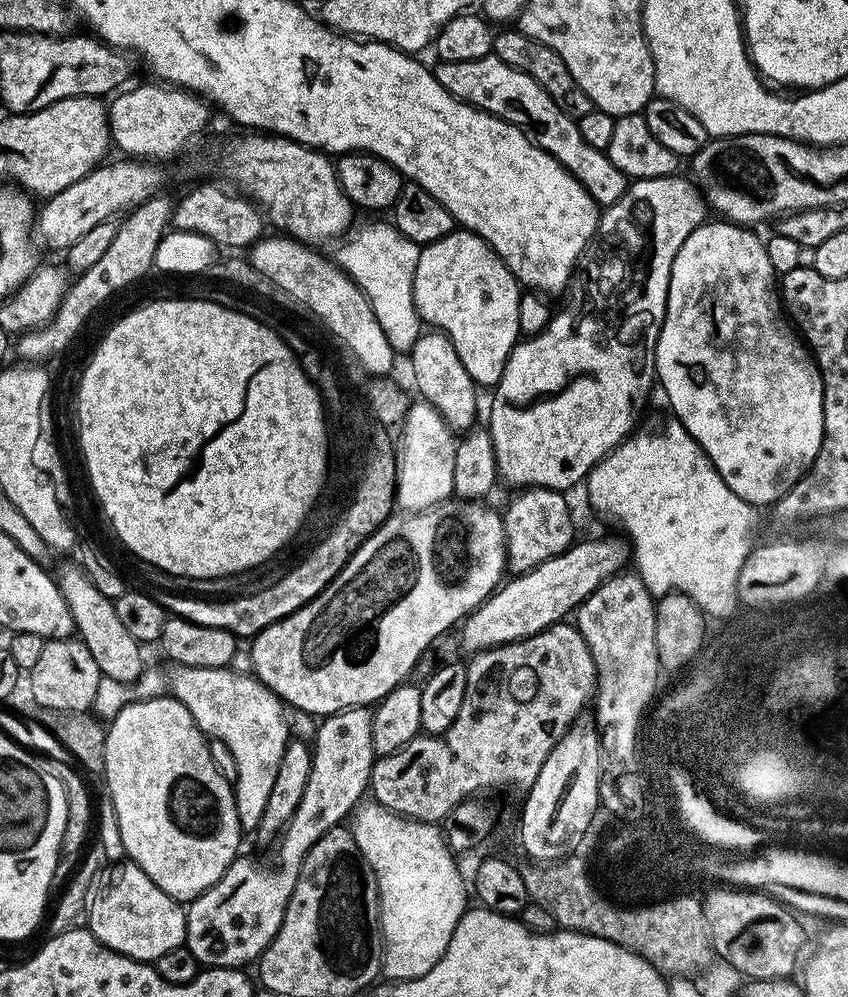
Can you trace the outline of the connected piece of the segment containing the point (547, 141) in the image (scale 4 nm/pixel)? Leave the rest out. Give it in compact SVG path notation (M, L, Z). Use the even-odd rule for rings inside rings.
M483 56L474 62L440 62L435 65L436 80L446 89L451 96L466 101L473 108L481 108L483 112L489 112L491 116L497 116L499 120L508 120L514 126L526 134L526 138L533 140L538 147L546 150L558 161L564 169L595 198L597 205L607 206L618 202L622 194L627 190L630 178L610 162L607 152L594 150L594 146L586 143L582 138L582 130L579 123L573 117L567 116L530 78L530 74L522 74L522 70L514 70L514 66L506 66L497 56Z

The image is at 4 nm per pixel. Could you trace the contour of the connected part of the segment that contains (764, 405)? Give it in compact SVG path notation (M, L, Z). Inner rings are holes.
M705 222L682 242L682 250L674 258L674 266L670 274L666 314L660 327L660 337L656 343L656 380L664 387L664 396L672 407L671 415L679 420L680 425L700 443L700 448L708 455L710 462L718 470L718 474L746 503L775 505L780 497L786 495L793 484L804 475L808 465L814 462L824 437L824 379L816 361L797 329L786 319L782 311L782 300L774 287L774 273L770 266L770 258L766 254L766 243L755 236L753 229L731 222Z

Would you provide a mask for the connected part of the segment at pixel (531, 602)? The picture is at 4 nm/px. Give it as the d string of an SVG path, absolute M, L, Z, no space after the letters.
M604 536L601 540L573 543L562 554L542 562L537 568L513 575L512 581L509 579L501 583L476 611L464 617L458 628L461 650L467 654L483 652L486 648L497 648L499 644L525 640L543 628L561 623L567 612L568 615L575 613L590 593L598 590L598 586L611 576L617 575L629 558L630 544L627 539Z

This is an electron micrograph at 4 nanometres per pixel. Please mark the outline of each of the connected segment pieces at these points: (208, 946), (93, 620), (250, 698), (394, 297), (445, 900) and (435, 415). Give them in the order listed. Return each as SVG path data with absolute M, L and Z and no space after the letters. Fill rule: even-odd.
M365 706L363 708L347 708L341 712L334 713L333 716L325 716L319 721L314 739L311 741L312 749L312 765L310 766L310 782L306 782L306 790L302 793L302 802L298 802L298 810L294 810L294 818L290 818L290 822L280 833L278 843L275 845L276 857L273 858L272 864L268 860L255 860L252 856L244 856L245 854L237 855L233 860L232 865L226 870L226 874L222 874L222 878L218 878L218 882L214 882L214 886L210 886L204 893L187 905L186 915L186 934L184 935L184 944L190 950L190 954L194 954L197 965L204 968L238 968L243 969L244 964L259 961L260 956L266 950L266 946L270 946L270 942L278 934L278 930L284 921L284 911L290 902L290 894L296 885L296 879L300 873L302 862L306 858L306 854L310 850L310 846L314 846L314 842L318 842L318 838L322 838L322 834L326 834L331 828L343 825L349 819L350 813L365 799L366 793L370 788L372 778L372 766L377 759L376 751L372 745L372 714L373 709Z
M79 563L64 564L60 569L58 568L55 569L54 579L60 588L62 598L66 598L66 606L70 606L70 614L74 618L76 627L75 635L86 646L86 650L94 654L94 662L98 662L100 675L114 678L117 682L132 684L142 671L141 641L136 640L134 634L126 630L126 626L122 626L114 600L102 594L94 586L94 582Z
M175 665L167 673L170 692L190 710L194 722L205 736L226 742L236 763L234 791L241 829L255 830L260 824L262 810L274 778L278 778L278 762L290 739L286 705L279 696L256 679L255 675L227 668L195 668Z
M387 223L357 227L339 245L340 253L334 256L334 260L372 301L372 308L393 350L397 354L408 354L422 331L420 315L411 302L414 270L418 266L421 245L410 242L410 238L397 230L395 223ZM395 316L400 316L400 324L392 324Z
M364 802L351 813L350 831L362 858L372 867L380 899L380 938L384 942L383 975L389 981L422 978L446 954L450 938L469 907L470 888L456 865L457 857L436 824L424 820L409 820L375 802Z
M411 403L404 424L397 469L396 504L404 512L424 512L453 495L454 454L457 441L451 428L432 404Z

